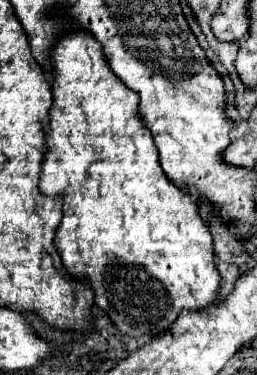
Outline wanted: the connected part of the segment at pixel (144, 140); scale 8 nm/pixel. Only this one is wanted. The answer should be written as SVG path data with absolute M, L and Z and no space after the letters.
M74 28L70 36L62 36L58 44L54 44L50 52L50 60L54 60L54 76L52 76L52 94L54 94L54 104L48 112L48 124L44 126L46 132L46 150L44 150L44 162L40 170L40 192L48 192L50 196L60 196L64 200L64 218L56 230L56 248L58 254L62 256L64 266L72 276L82 276L90 282L96 294L96 304L112 318L120 334L128 336L158 336L164 332L182 310L196 310L196 308L206 308L208 304L214 304L218 300L218 284L220 284L220 274L216 270L216 256L212 248L212 234L208 230L208 224L202 220L198 212L198 202L192 200L188 194L184 194L178 186L174 186L166 174L160 168L158 162L158 150L152 142L150 130L146 128L142 116L138 116L138 94L134 94L130 88L126 88L114 72L110 72L110 66L106 64L106 56L102 56L102 44L90 36L90 32L82 32L82 28Z

